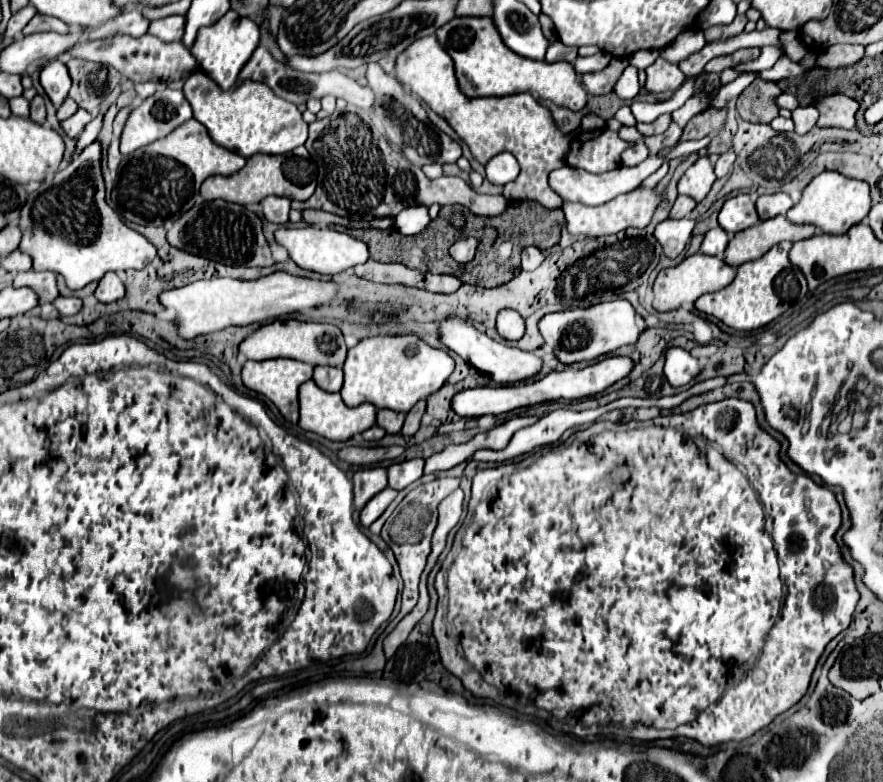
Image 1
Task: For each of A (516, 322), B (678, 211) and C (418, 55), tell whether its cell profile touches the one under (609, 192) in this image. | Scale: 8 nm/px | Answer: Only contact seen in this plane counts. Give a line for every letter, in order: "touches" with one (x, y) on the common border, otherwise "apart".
A: apart
B: apart
C: touches (551, 187)

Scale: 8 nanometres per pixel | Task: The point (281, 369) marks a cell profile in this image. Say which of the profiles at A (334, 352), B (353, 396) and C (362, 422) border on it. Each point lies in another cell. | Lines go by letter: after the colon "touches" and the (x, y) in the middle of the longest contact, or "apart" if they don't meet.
A: touches (279, 357)
B: apart
C: touches (298, 399)

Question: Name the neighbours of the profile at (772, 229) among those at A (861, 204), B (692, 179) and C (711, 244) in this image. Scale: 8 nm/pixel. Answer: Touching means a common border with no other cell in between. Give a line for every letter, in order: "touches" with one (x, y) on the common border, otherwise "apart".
A: touches (801, 224)
B: apart
C: touches (725, 248)

